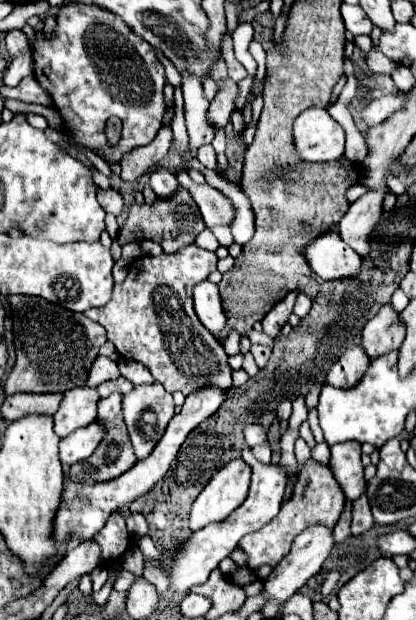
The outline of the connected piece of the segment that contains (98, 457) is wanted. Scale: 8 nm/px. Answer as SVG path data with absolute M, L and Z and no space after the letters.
M112 393L110 397L98 401L98 421L106 427L106 435L104 435L102 443L98 445L98 449L86 461L80 461L80 463L76 463L76 465L70 467L72 479L92 481L92 483L94 481L110 481L110 479L116 479L122 473L126 473L138 461L138 457L132 453L132 443L130 443L128 429L126 429L124 417L122 417L122 405L120 405L120 401L122 401L120 393Z

